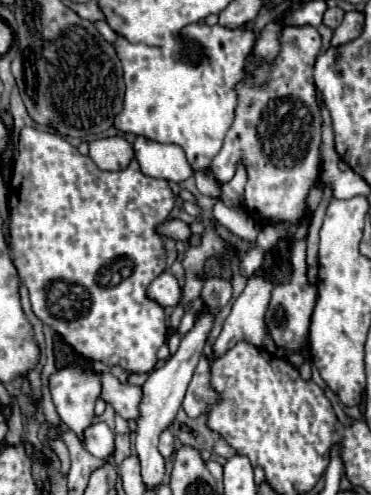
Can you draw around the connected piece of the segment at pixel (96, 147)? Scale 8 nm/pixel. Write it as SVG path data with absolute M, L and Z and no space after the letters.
M124 137L96 139L90 143L90 159L102 171L122 171L134 159L134 151Z

